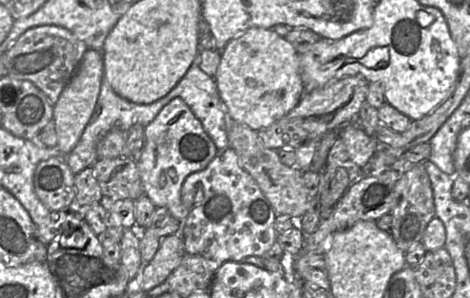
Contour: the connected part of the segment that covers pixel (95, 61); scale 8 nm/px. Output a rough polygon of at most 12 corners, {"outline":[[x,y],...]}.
{"outline":[[88,49],[53,106],[57,148],[76,147],[101,90],[102,53]]}

